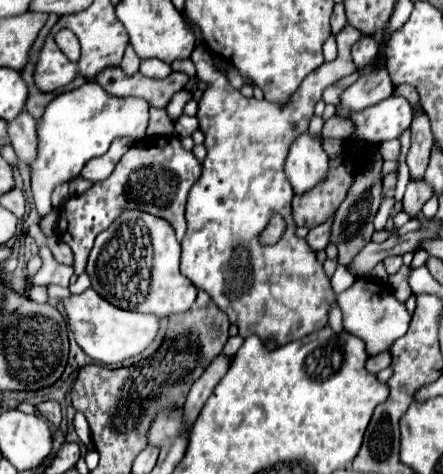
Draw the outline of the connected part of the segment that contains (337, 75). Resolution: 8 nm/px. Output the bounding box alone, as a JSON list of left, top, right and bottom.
[180,26,360,346]

